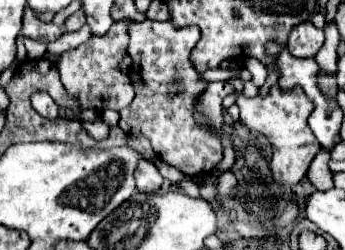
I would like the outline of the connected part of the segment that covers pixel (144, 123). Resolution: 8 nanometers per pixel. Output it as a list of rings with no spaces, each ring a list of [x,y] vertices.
[[[170,21],[132,23],[128,43],[128,55],[132,57],[132,67],[128,71],[136,97],[120,111],[120,129],[128,135],[146,135],[154,147],[154,153],[162,161],[180,169],[186,175],[210,173],[222,161],[222,143],[214,131],[200,127],[194,119],[194,103],[200,91],[208,87],[208,81],[192,67],[190,53],[200,39],[198,27],[172,27]]]

